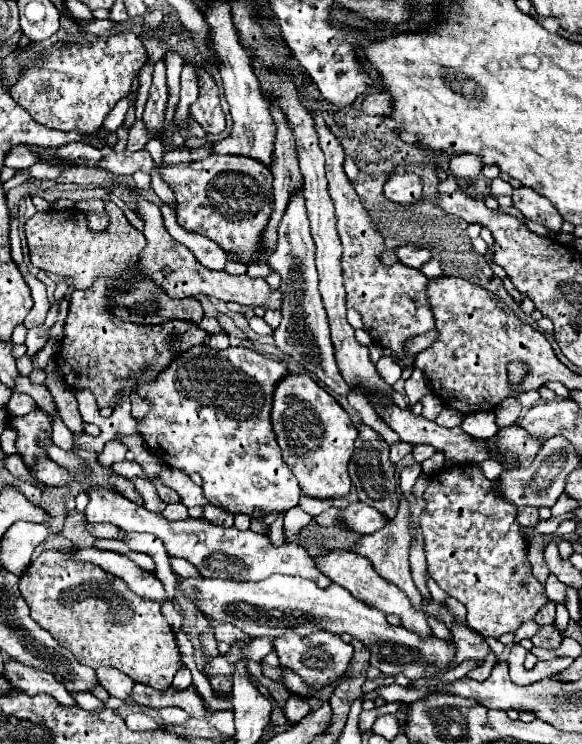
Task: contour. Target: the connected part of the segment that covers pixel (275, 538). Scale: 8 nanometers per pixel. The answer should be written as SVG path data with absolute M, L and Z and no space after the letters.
M279 512L278 517L275 522L271 525L270 532L268 537L272 544L279 546L285 543L284 534L283 534L283 521L284 521L285 512Z

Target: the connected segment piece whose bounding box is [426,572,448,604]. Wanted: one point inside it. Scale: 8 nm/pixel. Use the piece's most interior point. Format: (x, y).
(439, 595)

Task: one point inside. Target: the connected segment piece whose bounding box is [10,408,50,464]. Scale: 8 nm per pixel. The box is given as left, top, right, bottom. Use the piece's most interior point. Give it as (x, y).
(28, 427)

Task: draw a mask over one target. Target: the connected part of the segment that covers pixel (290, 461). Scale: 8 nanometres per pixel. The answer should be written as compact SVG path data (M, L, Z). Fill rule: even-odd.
M290 374L286 376L274 392L274 408L272 408L272 426L278 438L278 444L284 454L284 462L294 472L302 494L312 498L338 498L350 492L350 476L348 476L348 462L354 452L354 440L358 438L356 426L350 422L346 410L324 390L320 388L310 376Z

